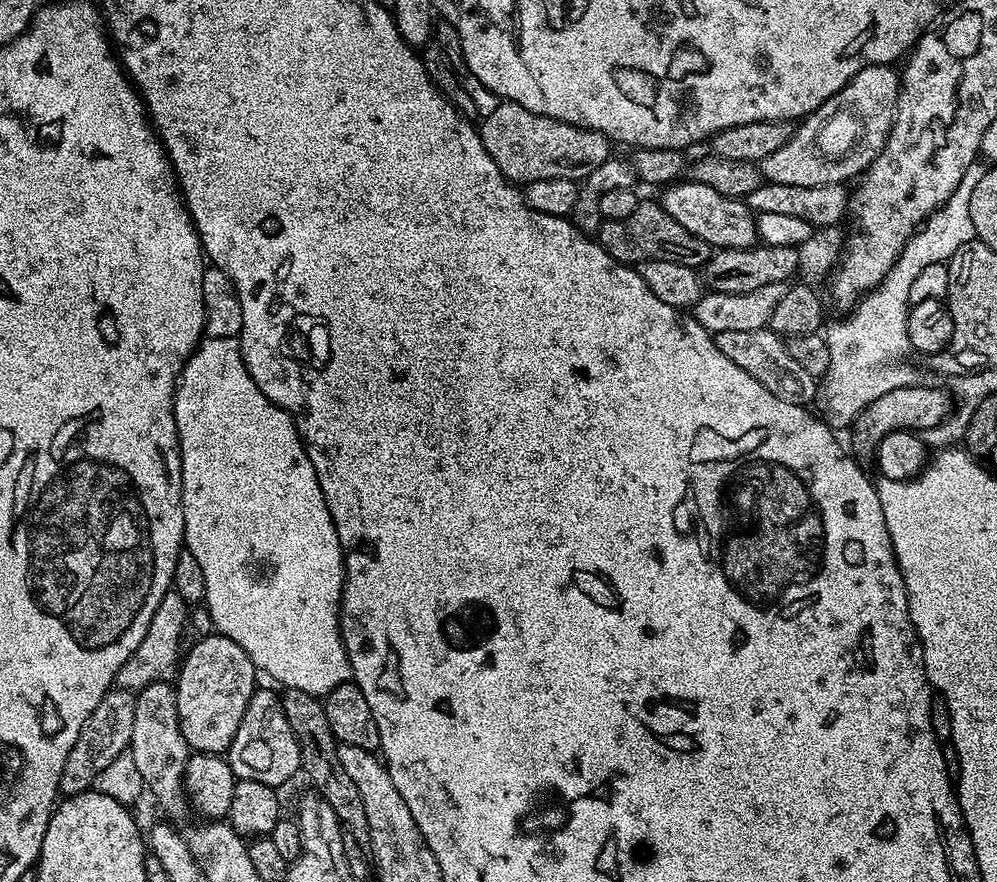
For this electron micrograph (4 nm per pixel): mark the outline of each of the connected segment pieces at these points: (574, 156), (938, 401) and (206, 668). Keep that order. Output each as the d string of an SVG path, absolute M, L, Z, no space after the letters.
M497 103L494 114L479 121L478 131L482 146L486 146L486 154L494 158L494 166L498 166L498 170L502 170L502 174L517 186L546 178L580 182L610 158L610 141L602 133L534 114L526 110L526 106L517 104Z
M913 386L911 388L899 388L892 390L890 394L884 394L874 402L867 404L856 417L851 425L852 444L857 448L855 451L861 457L871 457L876 447L891 432L906 432L909 430L921 430L928 428L935 430L938 425L943 424L949 415L948 396L940 388L924 388L925 386Z
M213 634L199 637L195 642L197 644L189 652L187 649L174 680L180 732L192 752L224 754L227 753L230 742L234 742L238 722L242 722L242 714L246 714L246 706L258 687L258 681L256 681L258 673L256 667L250 662L246 650L242 650L238 642L230 642L230 638Z

